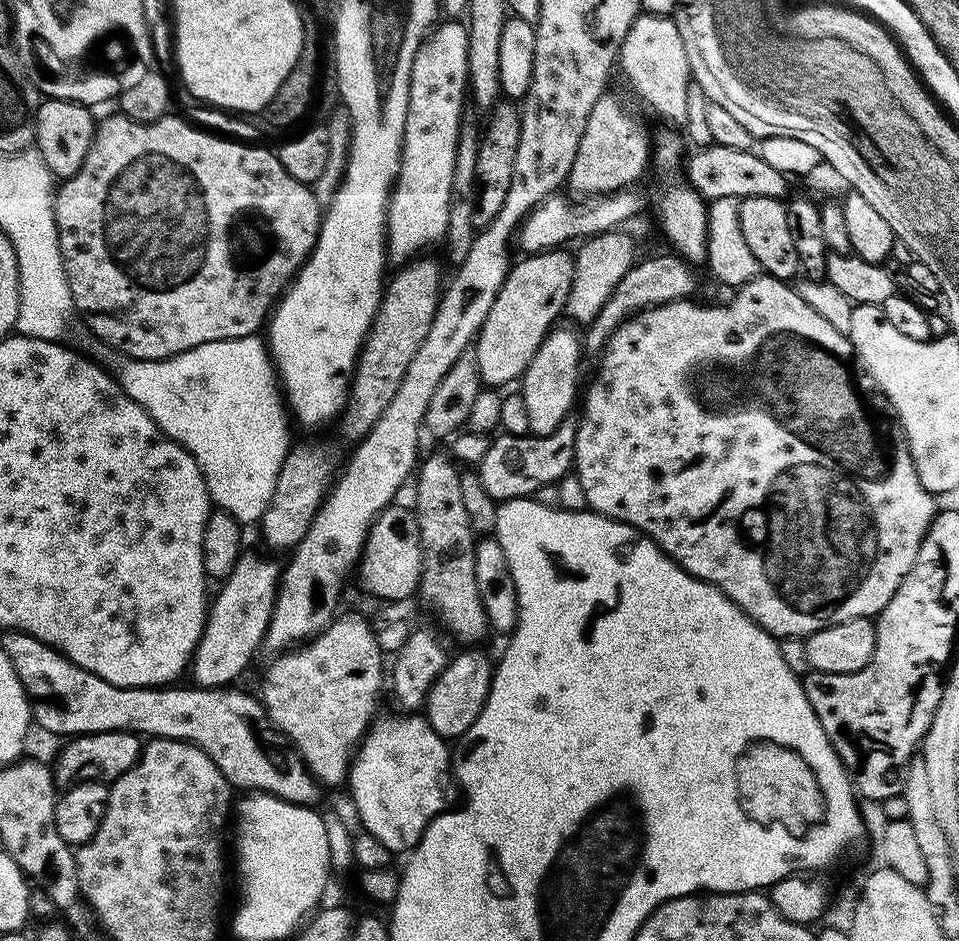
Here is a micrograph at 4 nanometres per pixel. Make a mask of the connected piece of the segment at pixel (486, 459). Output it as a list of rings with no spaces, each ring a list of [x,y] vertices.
[[[569,418],[560,423],[558,430],[554,430],[549,436],[510,436],[500,434],[497,440],[489,443],[486,454],[478,465],[478,475],[486,494],[490,494],[493,500],[503,502],[517,498],[528,498],[535,493],[536,488],[543,484],[556,484],[569,475],[576,459],[576,426],[577,421]]]

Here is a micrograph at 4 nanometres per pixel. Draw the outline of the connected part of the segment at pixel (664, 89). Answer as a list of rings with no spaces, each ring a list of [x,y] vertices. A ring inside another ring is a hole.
[[[641,14],[630,26],[630,30],[624,39],[624,45],[620,47],[618,68],[624,71],[628,84],[644,99],[648,108],[653,108],[664,120],[673,120],[680,124],[688,116],[688,87],[692,88],[694,81],[691,72],[691,63],[687,61],[686,46],[683,44],[683,36],[680,33],[681,25],[674,22],[672,16],[654,16]]]

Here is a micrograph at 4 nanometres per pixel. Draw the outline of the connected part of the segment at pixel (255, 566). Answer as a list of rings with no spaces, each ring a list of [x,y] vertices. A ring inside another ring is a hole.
[[[248,550],[241,551],[240,560],[234,566],[234,570],[229,574],[228,579],[223,581],[219,585],[220,593],[216,596],[216,601],[212,600],[210,607],[207,609],[208,611],[208,622],[204,626],[204,633],[202,634],[202,638],[198,642],[198,646],[196,647],[195,652],[191,653],[190,656],[190,676],[192,672],[192,676],[197,685],[201,688],[223,688],[225,686],[231,685],[233,682],[236,682],[236,679],[239,678],[240,675],[244,672],[244,667],[247,666],[248,663],[252,660],[252,655],[255,654],[256,651],[260,648],[260,643],[265,643],[268,627],[270,626],[270,622],[272,621],[272,615],[274,614],[274,610],[276,609],[276,597],[280,590],[280,579],[282,577],[282,564],[279,564],[276,560],[267,560],[264,556],[259,556],[256,552],[248,552]]]

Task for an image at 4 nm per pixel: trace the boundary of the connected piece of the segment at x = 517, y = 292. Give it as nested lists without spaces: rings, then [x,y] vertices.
[[[560,250],[541,251],[536,254],[540,256],[528,256],[509,267],[498,298],[494,298],[494,306],[490,306],[490,314],[486,314],[486,322],[482,322],[474,341],[474,363],[481,385],[500,390],[503,384],[515,380],[517,383],[530,366],[538,346],[557,323],[556,315],[564,312],[576,261],[571,251],[556,251]]]

